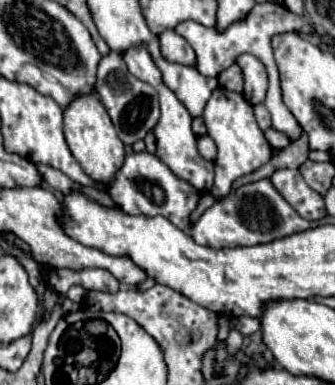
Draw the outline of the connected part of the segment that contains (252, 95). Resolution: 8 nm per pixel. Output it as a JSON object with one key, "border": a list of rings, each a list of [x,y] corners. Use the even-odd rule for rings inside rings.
{"border":[[[241,54],[237,58],[237,64],[241,66],[245,76],[245,100],[251,104],[263,102],[267,92],[267,70],[261,60],[257,60],[253,54]]]}

